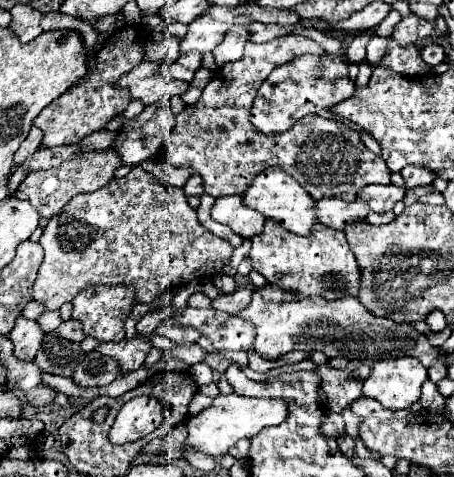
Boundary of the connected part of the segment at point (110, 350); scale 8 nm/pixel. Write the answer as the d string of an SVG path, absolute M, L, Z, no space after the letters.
M136 334L132 340L104 342L96 350L106 354L106 356L116 358L124 372L132 372L132 370L136 370L144 362L144 358L148 354L148 336Z

